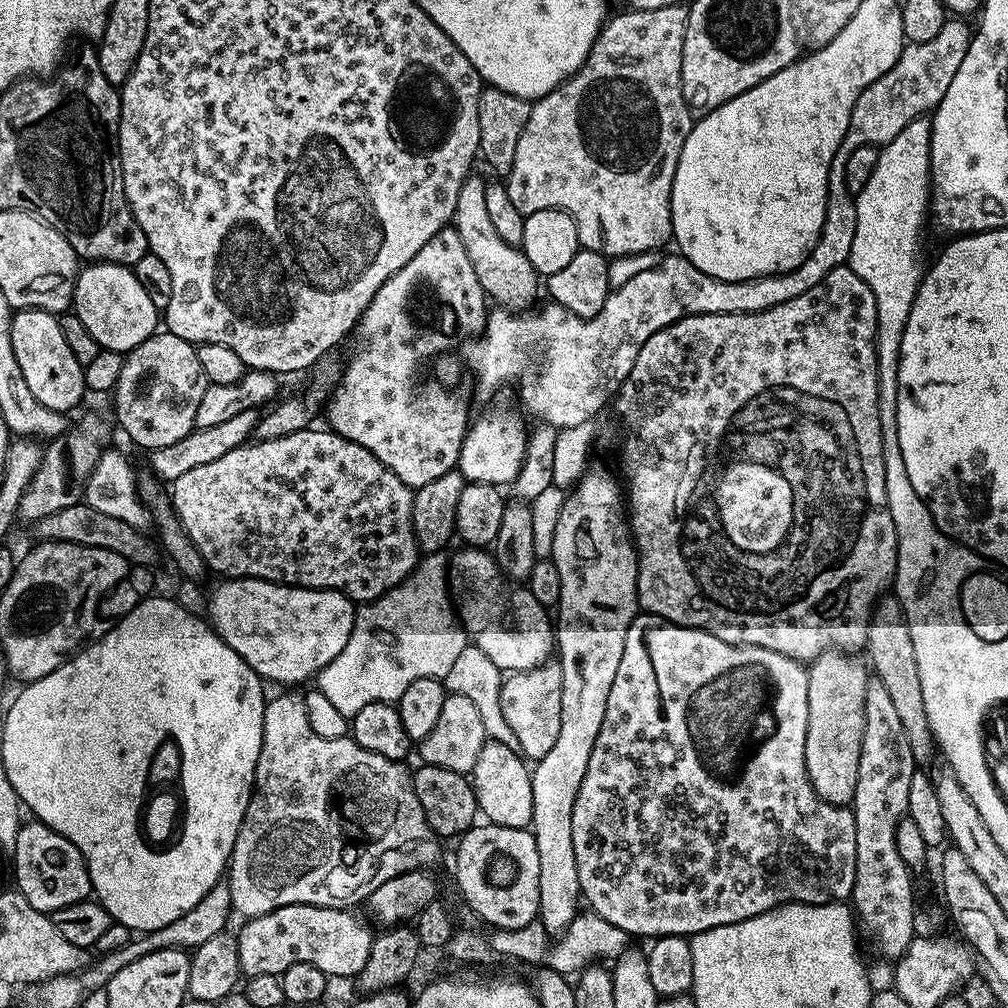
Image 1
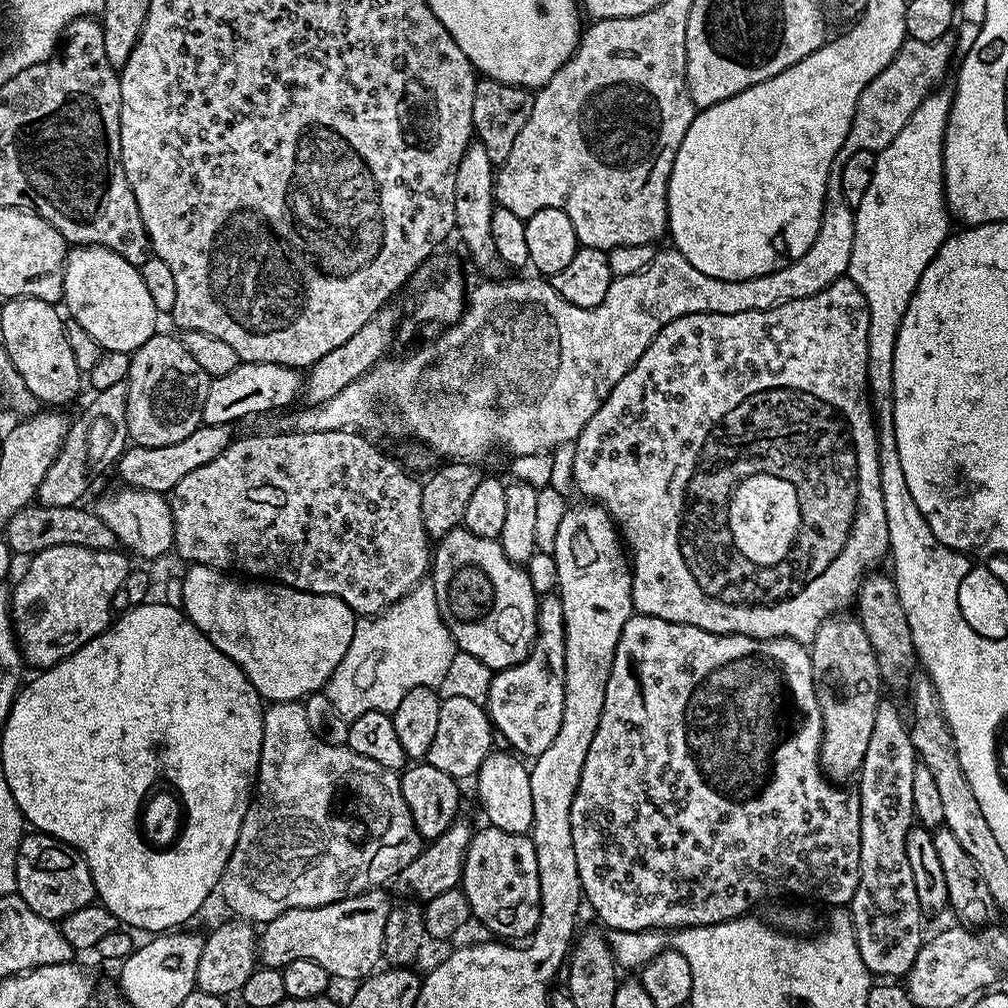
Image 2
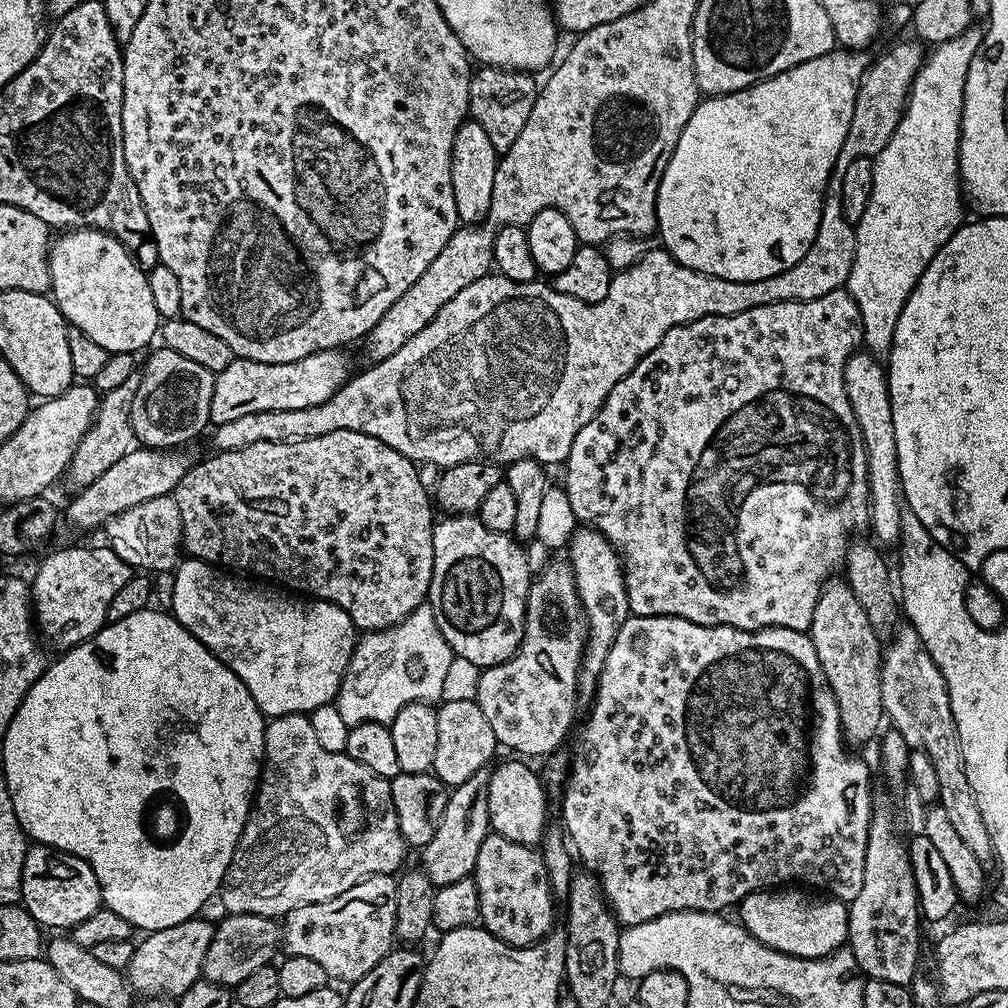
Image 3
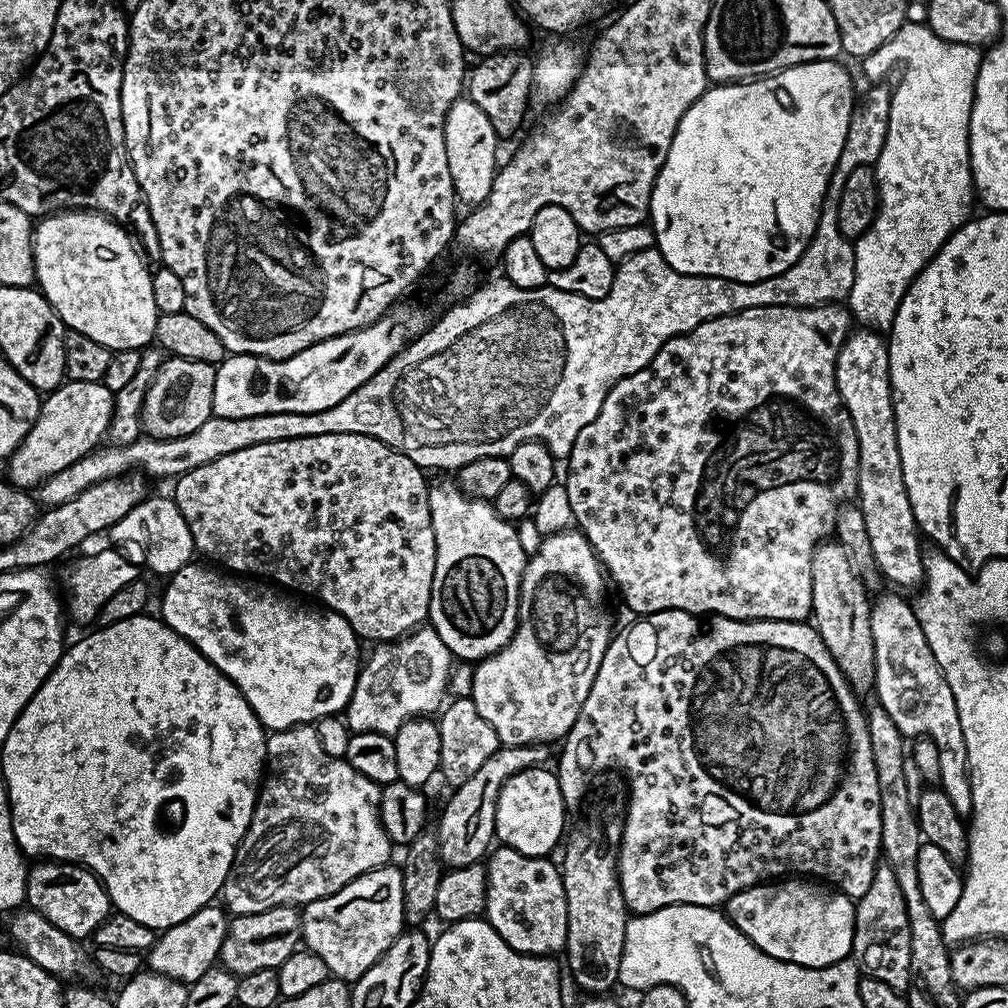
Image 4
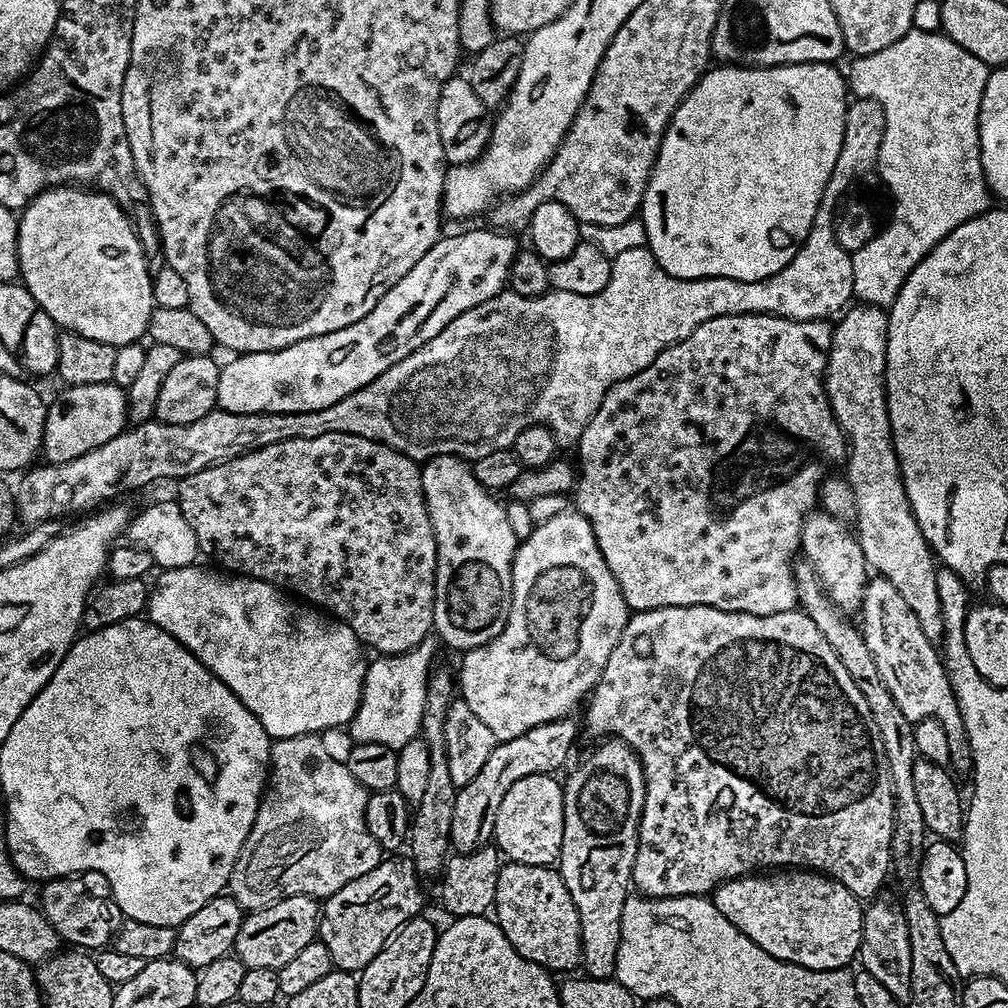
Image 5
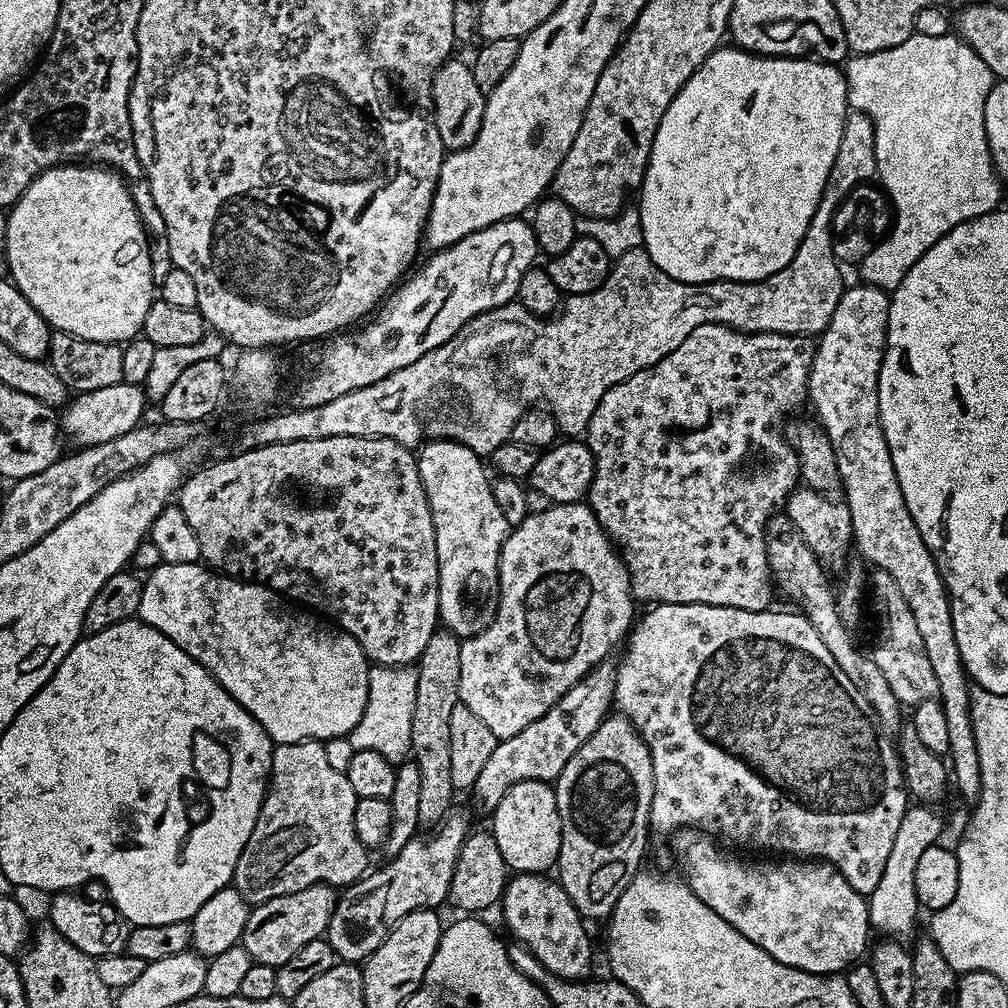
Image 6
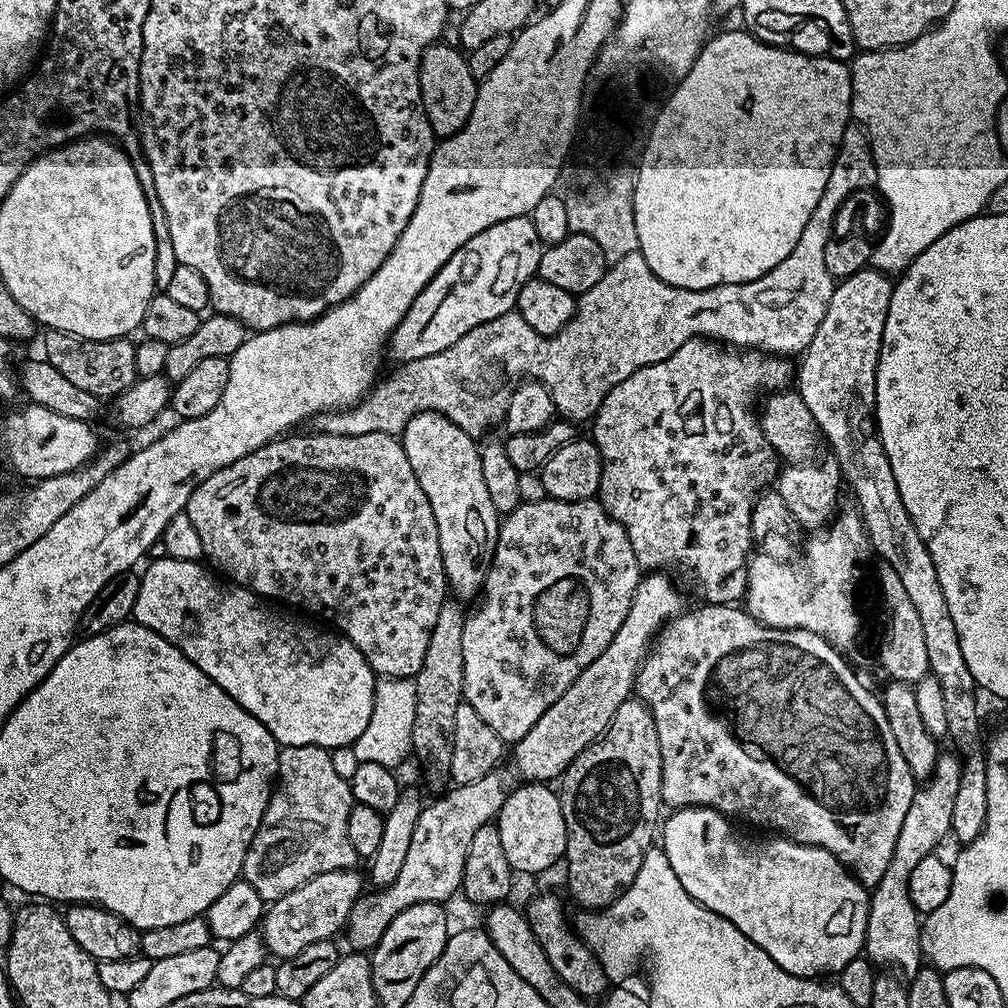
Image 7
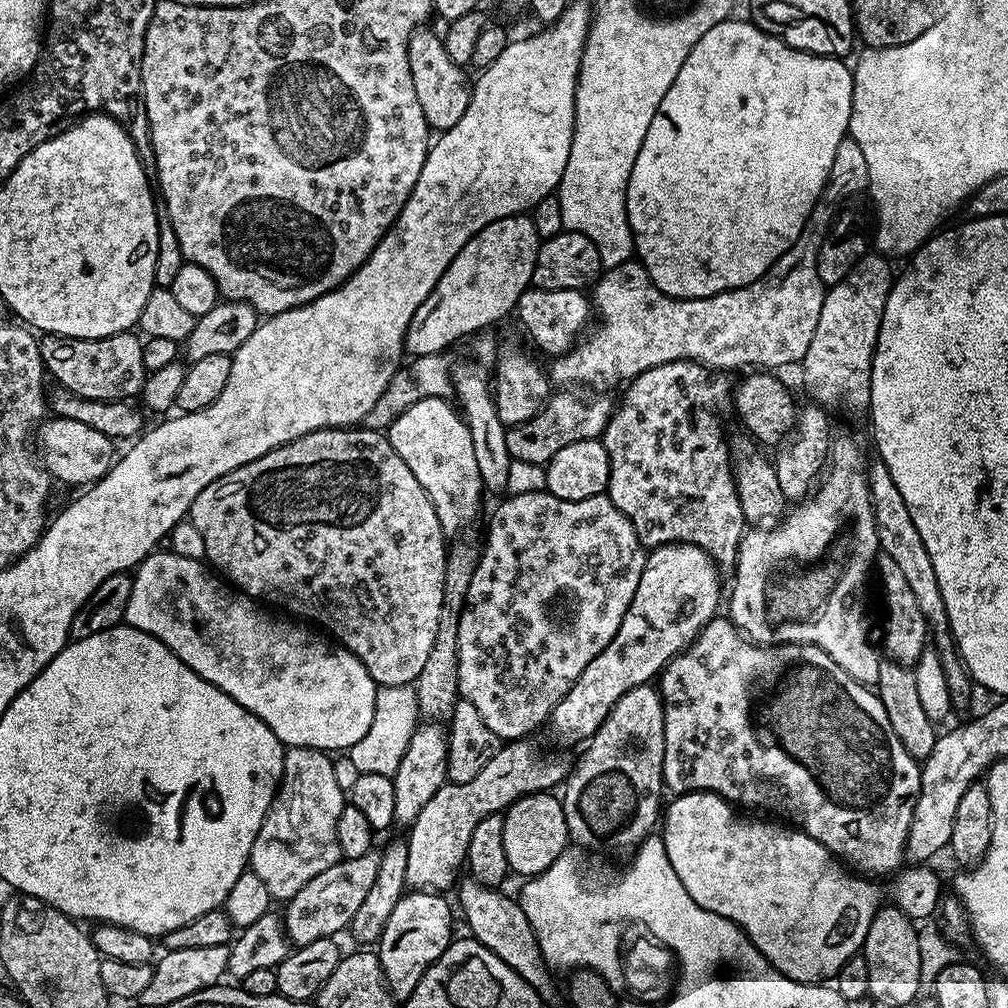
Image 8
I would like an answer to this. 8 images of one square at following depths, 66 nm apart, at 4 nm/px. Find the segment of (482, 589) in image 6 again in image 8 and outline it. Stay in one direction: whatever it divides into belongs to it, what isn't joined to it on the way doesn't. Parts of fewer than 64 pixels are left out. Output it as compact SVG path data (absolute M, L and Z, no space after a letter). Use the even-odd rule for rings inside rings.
M431 396L414 402L414 406L402 410L402 414L394 418L394 422L386 429L386 435L398 458L402 458L402 462L410 466L410 474L418 478L418 486L426 490L444 533L456 534L473 527L472 523L480 512L480 495L484 496L486 491L478 474L478 462L474 459L474 442L470 442L468 422L448 403L449 401L442 396Z

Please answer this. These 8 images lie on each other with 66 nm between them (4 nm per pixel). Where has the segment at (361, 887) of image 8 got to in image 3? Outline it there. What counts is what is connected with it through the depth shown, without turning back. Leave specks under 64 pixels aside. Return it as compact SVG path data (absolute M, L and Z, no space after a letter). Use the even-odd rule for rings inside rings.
M234 912L223 918L225 920L221 924L215 925L210 950L206 950L202 976L215 984L235 989L236 984L254 970L258 970L258 966L271 964L277 959L276 951L279 953L282 948L282 928L270 916Z

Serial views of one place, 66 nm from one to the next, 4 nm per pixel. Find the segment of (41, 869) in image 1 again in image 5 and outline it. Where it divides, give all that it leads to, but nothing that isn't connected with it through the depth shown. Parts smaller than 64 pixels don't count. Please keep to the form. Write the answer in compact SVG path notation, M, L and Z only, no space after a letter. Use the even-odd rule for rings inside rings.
M60 876L57 880L49 880L40 892L38 907L44 917L54 926L65 945L75 946L80 950L100 950L111 945L112 937L118 927L118 909L111 899L103 900L100 896L88 892L83 879L76 876Z

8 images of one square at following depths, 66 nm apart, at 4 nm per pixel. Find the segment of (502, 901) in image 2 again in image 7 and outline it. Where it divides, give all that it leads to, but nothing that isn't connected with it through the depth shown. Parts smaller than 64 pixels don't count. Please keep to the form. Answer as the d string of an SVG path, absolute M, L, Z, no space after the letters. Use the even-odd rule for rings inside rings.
M534 897L528 908L526 907L526 915L542 950L546 950L546 958L550 958L550 966L554 966L562 982L566 982L573 990L591 1001L603 997L609 991L610 981L607 974L602 970L595 954L580 939L575 927L570 923L570 916L568 920L567 914L564 913L558 897Z

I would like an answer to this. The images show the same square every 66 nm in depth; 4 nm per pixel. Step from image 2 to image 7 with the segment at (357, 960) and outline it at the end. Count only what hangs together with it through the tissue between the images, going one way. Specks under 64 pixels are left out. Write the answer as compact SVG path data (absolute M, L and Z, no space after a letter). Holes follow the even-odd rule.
M499 771L487 772L478 782L457 784L437 795L433 804L425 803L420 810L418 826L410 837L410 851L402 865L402 874L385 888L373 891L373 896L361 895L350 910L346 933L351 947L356 950L371 950L386 934L386 926L402 910L415 904L439 904L448 902L462 888L462 874L466 868L466 853L470 838L474 838L478 826L491 824L497 819L510 788L504 785Z

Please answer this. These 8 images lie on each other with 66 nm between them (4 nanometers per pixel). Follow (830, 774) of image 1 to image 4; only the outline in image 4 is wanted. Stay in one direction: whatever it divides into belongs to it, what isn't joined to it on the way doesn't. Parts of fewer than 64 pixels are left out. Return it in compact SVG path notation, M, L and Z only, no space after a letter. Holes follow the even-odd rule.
M822 542L812 552L812 614L814 627L838 670L853 692L871 693L876 683L874 634L870 630L872 600L869 589L850 566L850 558L839 542Z

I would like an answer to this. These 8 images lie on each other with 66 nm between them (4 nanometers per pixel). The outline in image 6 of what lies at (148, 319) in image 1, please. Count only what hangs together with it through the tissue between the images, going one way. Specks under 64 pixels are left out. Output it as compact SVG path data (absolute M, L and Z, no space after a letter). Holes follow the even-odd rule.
M83 163L60 164L57 168L47 168L39 176L35 176L30 186L23 192L16 203L11 205L7 213L6 226L6 258L8 259L7 275L15 284L18 291L28 299L30 306L42 314L44 321L57 332L69 332L78 338L86 338L94 342L127 342L141 335L146 322L146 310L150 310L154 299L154 285L152 283L152 259L148 253L148 235L140 221L138 210L132 201L129 185L119 172L107 166L85 166Z

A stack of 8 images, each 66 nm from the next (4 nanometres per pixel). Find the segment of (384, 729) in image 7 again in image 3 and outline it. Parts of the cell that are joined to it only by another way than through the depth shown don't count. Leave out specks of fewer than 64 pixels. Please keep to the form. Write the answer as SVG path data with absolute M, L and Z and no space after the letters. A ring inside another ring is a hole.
M431 607L416 608L394 626L381 632L364 632L357 639L348 673L342 678L340 693L334 701L338 714L350 726L362 722L391 725L402 706L419 700L436 702L445 695L444 683L452 663L452 647L442 638Z

